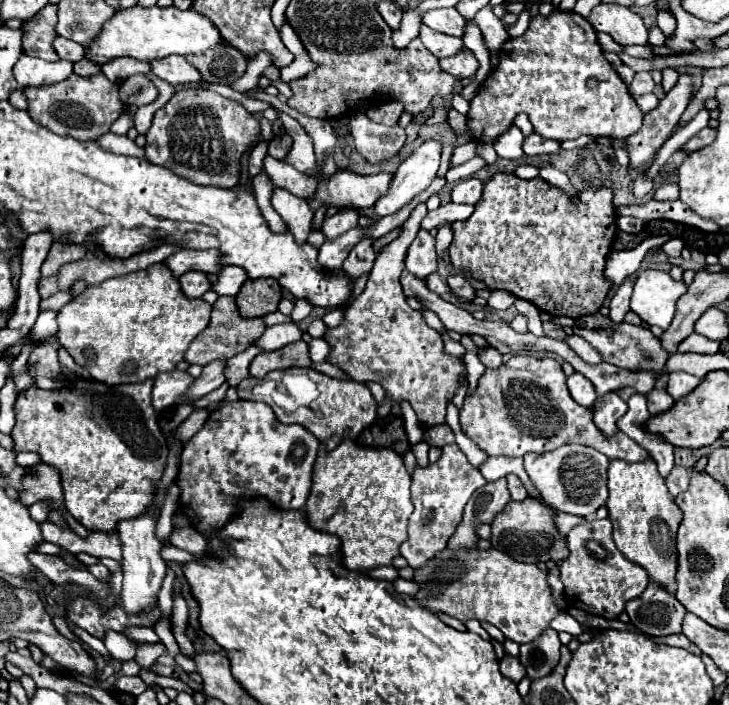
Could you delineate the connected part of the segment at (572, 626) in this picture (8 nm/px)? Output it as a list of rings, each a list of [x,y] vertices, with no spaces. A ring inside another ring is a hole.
[[[561,612],[555,620],[551,620],[551,624],[549,624],[553,630],[557,630],[557,632],[571,632],[571,634],[581,634],[583,632],[583,626],[575,620],[575,618],[571,618],[567,612]]]

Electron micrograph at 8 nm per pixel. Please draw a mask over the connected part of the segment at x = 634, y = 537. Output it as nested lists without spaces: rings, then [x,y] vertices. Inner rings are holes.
[[[609,462],[609,498],[607,498],[609,520],[613,524],[613,540],[621,554],[645,566],[651,580],[661,582],[669,592],[675,592],[675,570],[677,570],[677,550],[675,534],[681,522],[681,510],[667,492],[665,480],[657,470],[657,462]]]

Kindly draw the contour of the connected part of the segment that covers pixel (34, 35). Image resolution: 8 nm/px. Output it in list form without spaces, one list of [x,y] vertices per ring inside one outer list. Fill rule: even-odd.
[[[47,4],[41,14],[23,24],[23,50],[29,56],[37,56],[49,62],[59,60],[53,50],[53,40],[57,38],[57,4]]]

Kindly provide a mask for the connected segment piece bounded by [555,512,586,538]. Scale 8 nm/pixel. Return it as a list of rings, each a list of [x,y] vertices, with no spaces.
[[[563,512],[555,514],[555,525],[560,534],[567,538],[568,533],[577,525],[585,522],[586,519],[576,515],[571,515]]]

